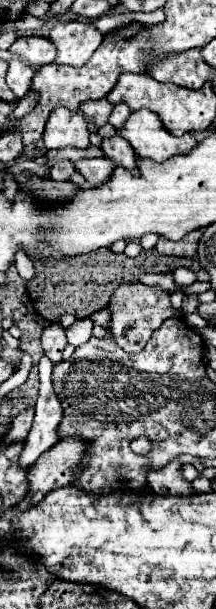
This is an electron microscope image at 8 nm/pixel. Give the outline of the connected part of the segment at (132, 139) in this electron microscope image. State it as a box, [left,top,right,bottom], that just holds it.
[119,109,197,161]

